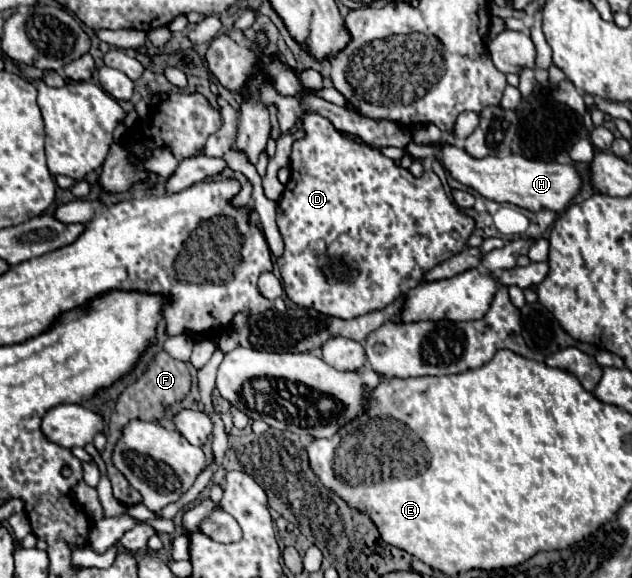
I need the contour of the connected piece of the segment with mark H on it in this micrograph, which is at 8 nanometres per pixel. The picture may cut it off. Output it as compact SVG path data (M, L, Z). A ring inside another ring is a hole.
M445 146L443 148L443 166L451 172L455 180L459 180L465 186L471 186L481 196L495 200L495 202L507 202L515 204L519 208L527 208L531 212L539 212L541 208L563 212L569 202L581 192L583 178L579 170L573 164L545 164L537 160L527 160L523 156L487 156L487 158L471 158L465 150L457 146Z

